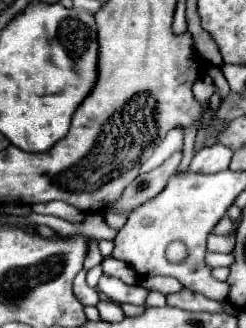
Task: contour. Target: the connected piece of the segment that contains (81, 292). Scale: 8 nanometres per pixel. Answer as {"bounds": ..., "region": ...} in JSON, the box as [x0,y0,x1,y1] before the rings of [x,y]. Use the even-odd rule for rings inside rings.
{"bounds":[74,270,100,306],"region":[[[82,270],[82,272],[76,276],[76,280],[74,280],[74,294],[76,294],[76,298],[78,298],[84,306],[96,306],[96,304],[100,302],[98,292],[96,292],[94,288],[90,288],[84,278],[86,278],[86,270]]]}

